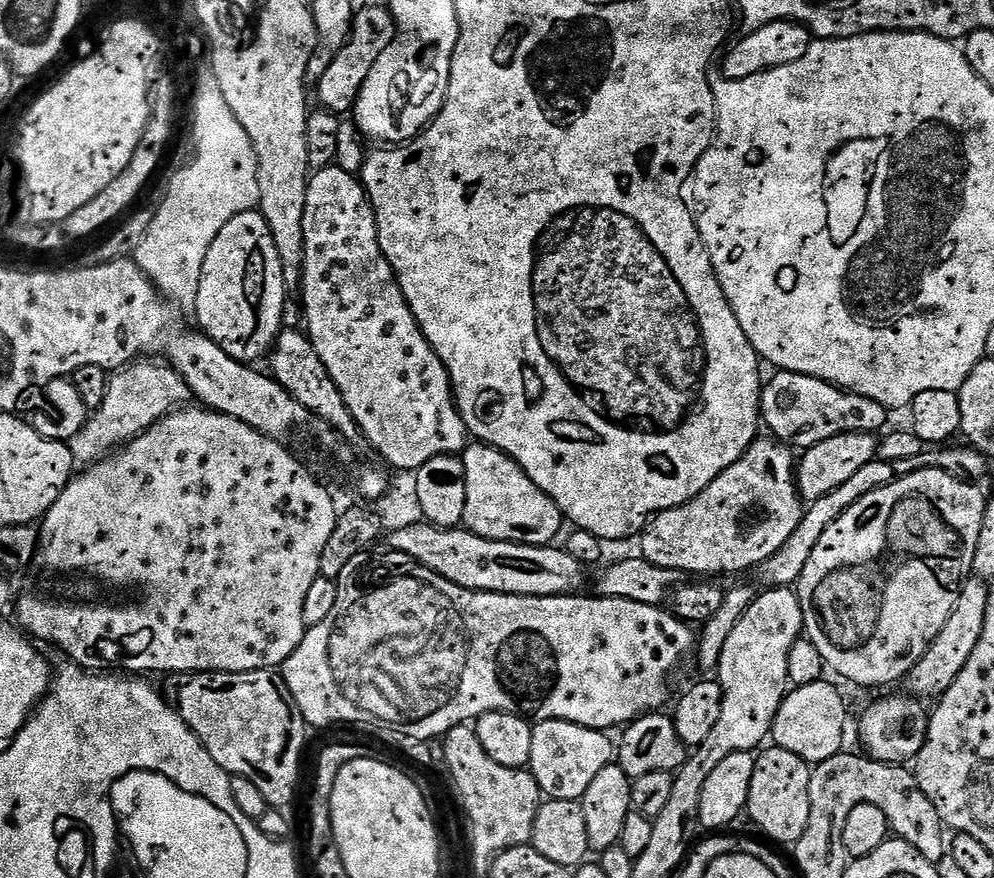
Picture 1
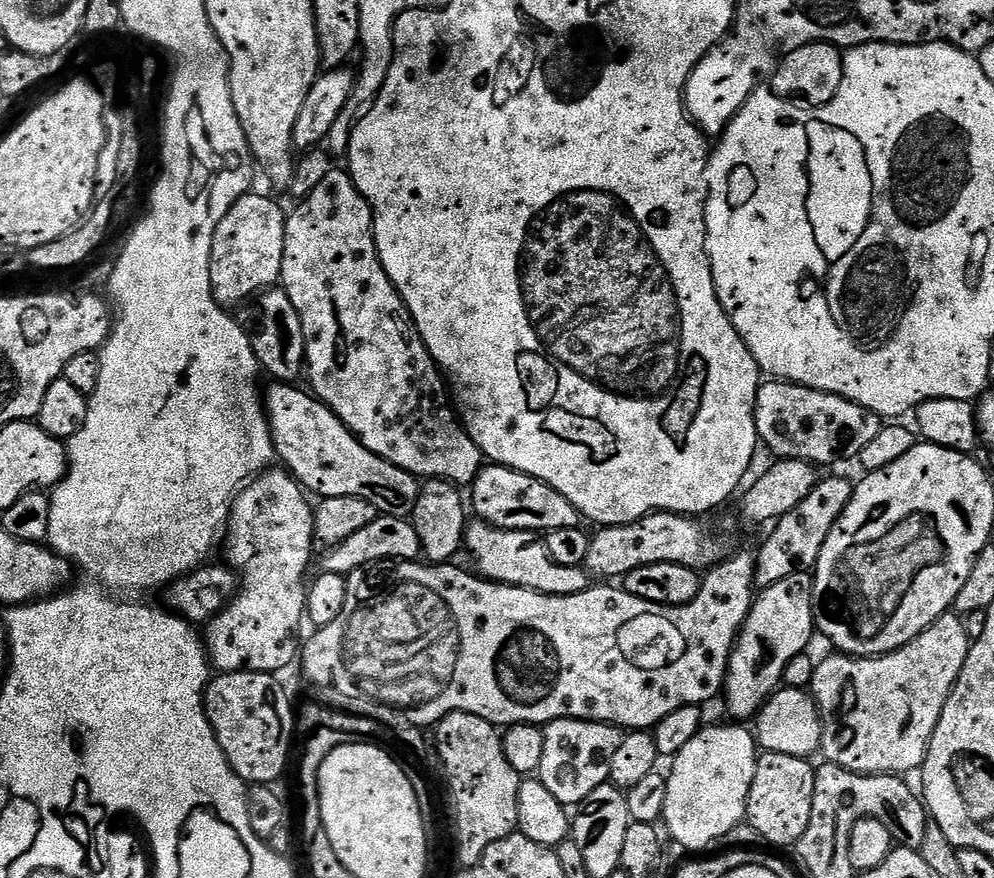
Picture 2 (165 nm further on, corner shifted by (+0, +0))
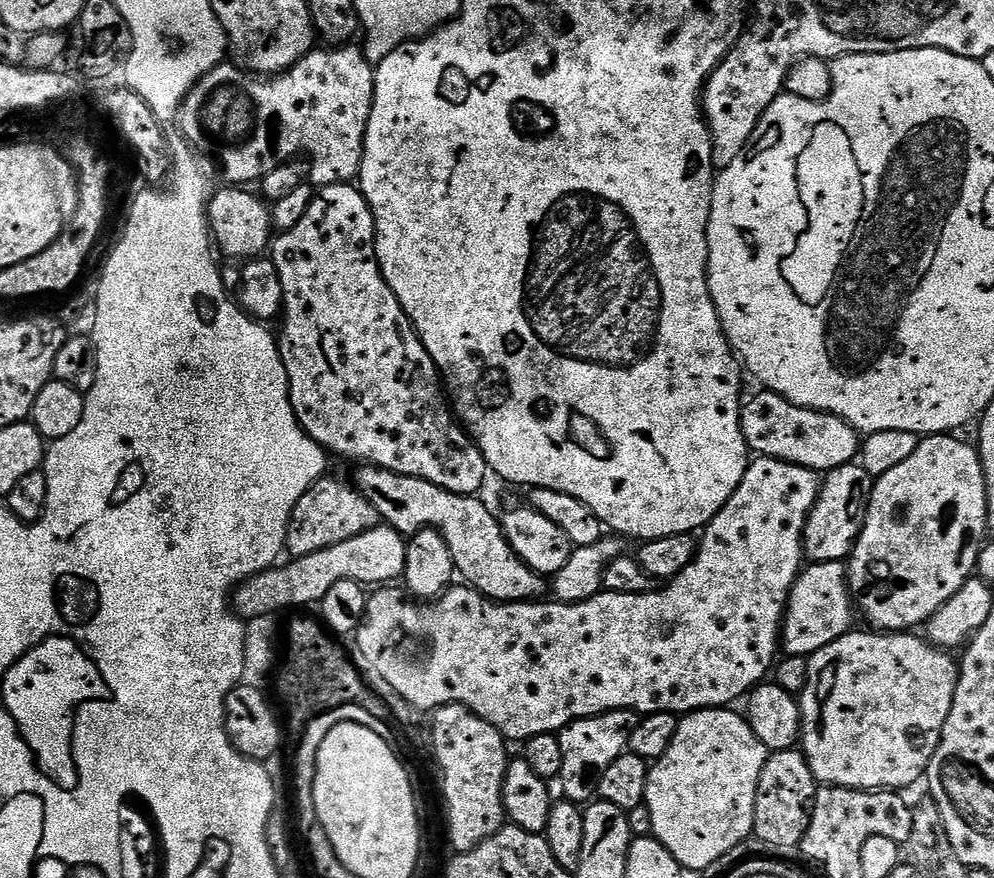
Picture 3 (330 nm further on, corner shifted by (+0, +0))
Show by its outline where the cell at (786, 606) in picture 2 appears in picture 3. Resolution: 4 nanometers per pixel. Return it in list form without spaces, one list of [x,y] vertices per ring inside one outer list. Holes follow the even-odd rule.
[[[835,560],[834,562],[826,562],[825,564],[809,563],[807,567],[801,571],[800,575],[796,577],[792,592],[788,595],[788,606],[784,609],[784,622],[782,625],[782,648],[789,656],[812,656],[818,650],[825,648],[830,642],[834,642],[840,636],[845,636],[847,632],[853,631],[854,624],[852,624],[852,612],[854,616],[854,605],[852,598],[848,594],[848,574],[845,565],[841,561]]]

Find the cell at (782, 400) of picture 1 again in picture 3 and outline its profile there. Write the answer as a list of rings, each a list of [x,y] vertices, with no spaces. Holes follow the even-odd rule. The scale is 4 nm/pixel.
[[[760,390],[749,404],[747,401],[740,414],[740,425],[744,441],[753,453],[785,460],[817,474],[827,474],[838,466],[853,463],[861,455],[861,433],[845,420],[829,412],[798,406],[776,392]]]

